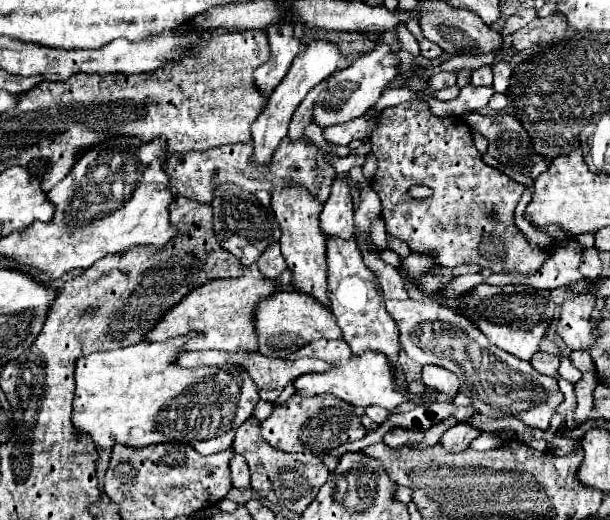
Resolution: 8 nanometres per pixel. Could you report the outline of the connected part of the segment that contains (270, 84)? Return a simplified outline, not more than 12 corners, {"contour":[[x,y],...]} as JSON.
{"contour":[[287,16],[267,34],[271,58],[255,70],[265,96],[281,82],[301,46]]}

